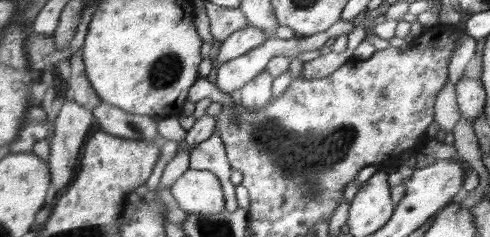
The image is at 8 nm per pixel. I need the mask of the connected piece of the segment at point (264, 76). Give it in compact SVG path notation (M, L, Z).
M266 69L259 72L257 77L236 90L236 100L240 108L256 112L267 106L272 99L272 85L273 76Z

